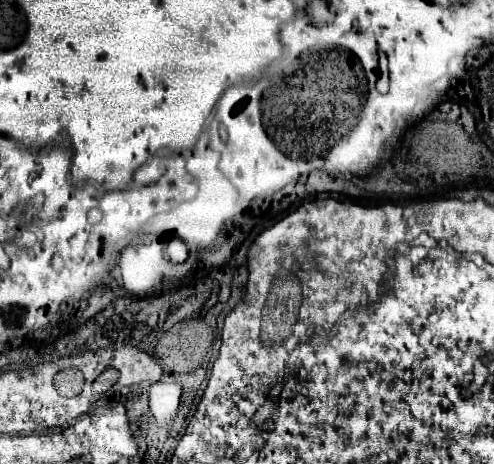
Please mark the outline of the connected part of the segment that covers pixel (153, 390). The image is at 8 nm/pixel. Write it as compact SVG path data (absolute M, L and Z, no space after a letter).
M164 381L154 383L150 387L150 415L152 415L152 419L158 423L164 423L164 425L172 425L176 411L178 411L180 395L182 395L182 387L178 383L164 383Z

